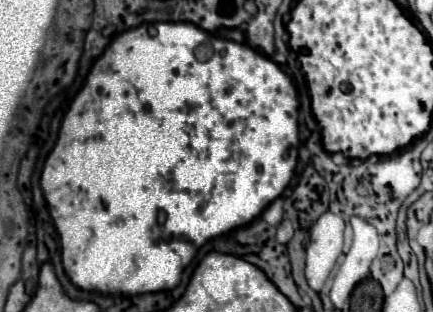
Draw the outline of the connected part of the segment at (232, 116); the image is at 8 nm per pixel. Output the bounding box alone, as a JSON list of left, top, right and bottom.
[41,23,299,295]

